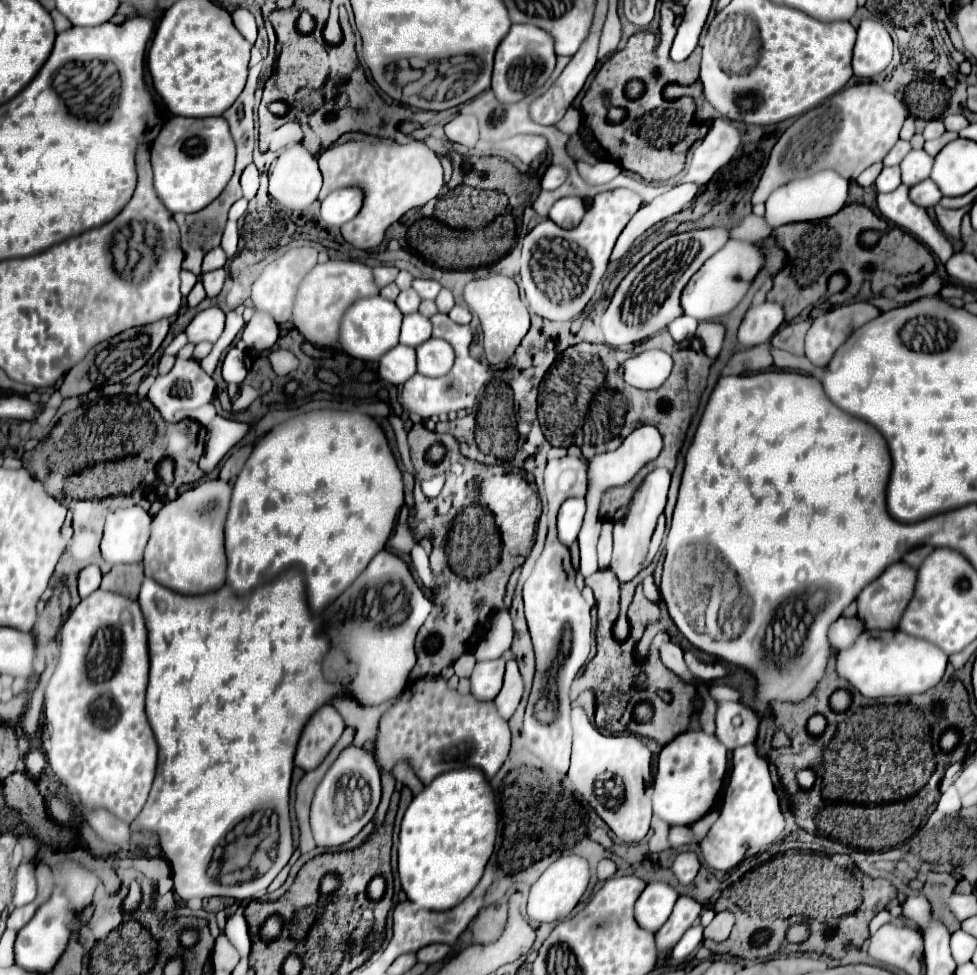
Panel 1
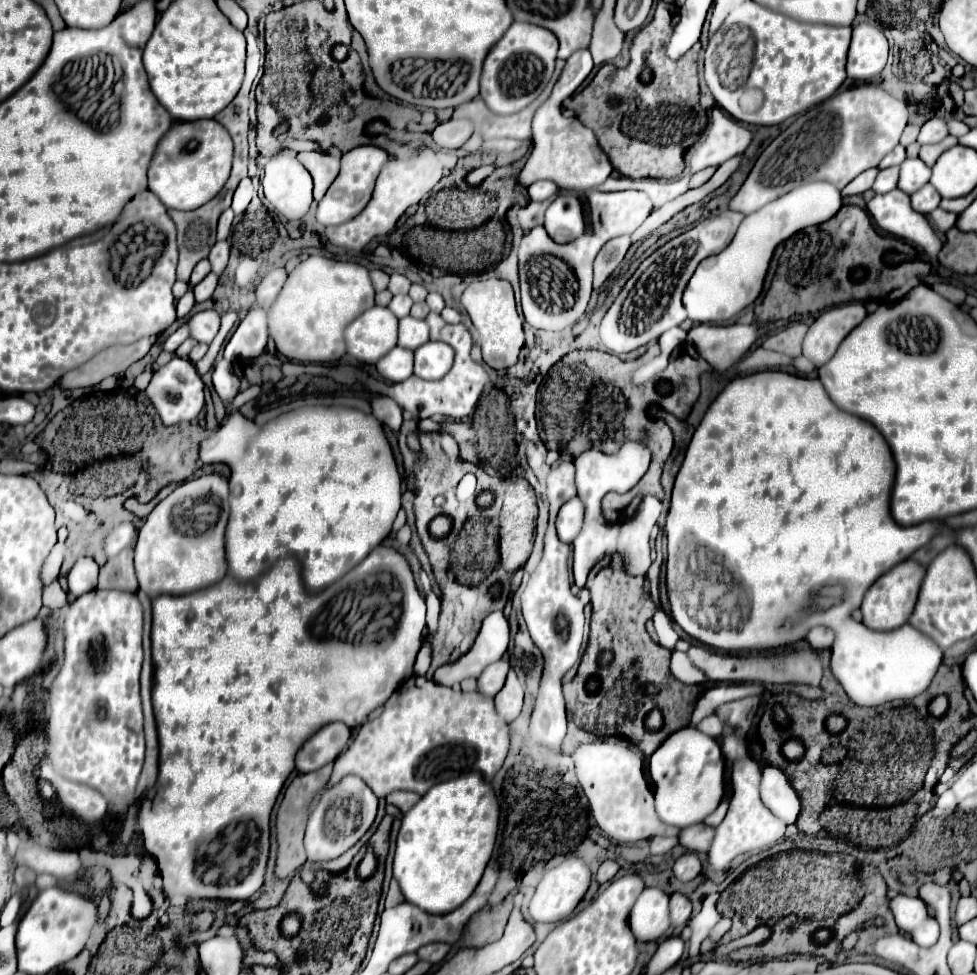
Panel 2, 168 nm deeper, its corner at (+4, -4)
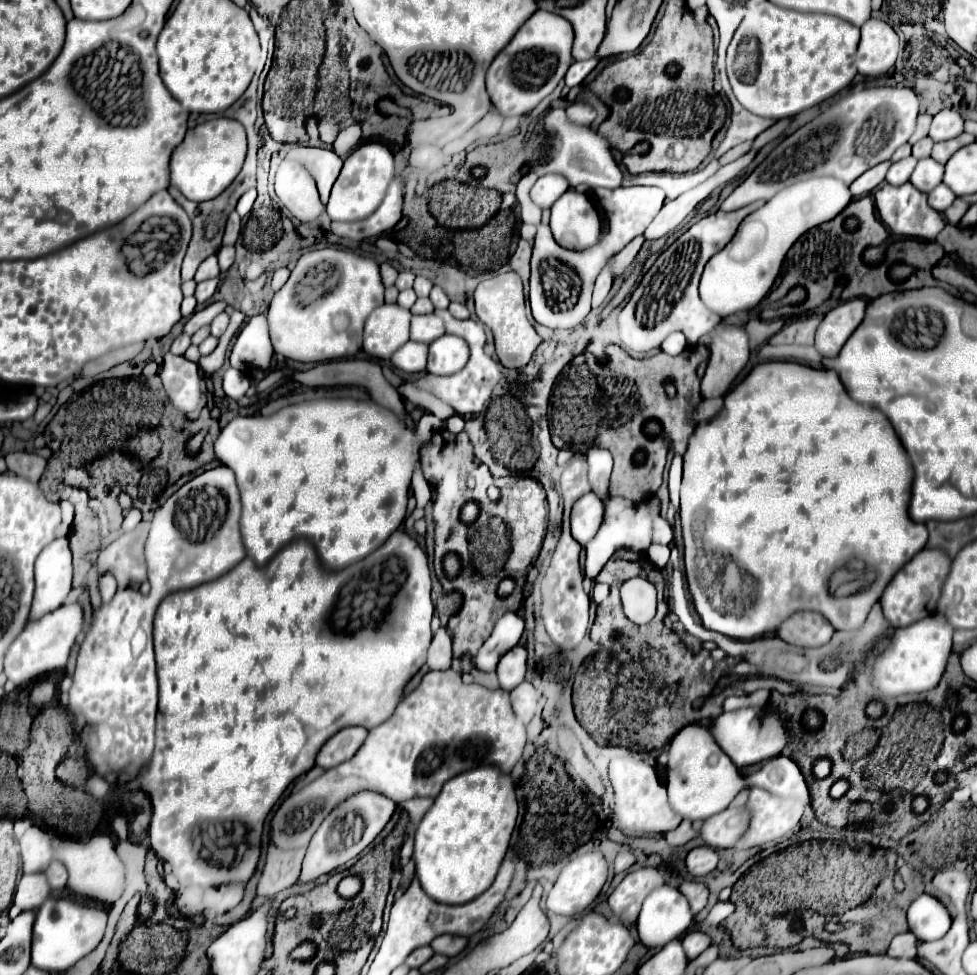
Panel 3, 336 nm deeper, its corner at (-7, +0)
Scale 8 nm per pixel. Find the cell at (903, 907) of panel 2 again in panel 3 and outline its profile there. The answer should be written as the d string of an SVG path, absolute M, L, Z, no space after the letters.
M923 893L911 903L907 922L909 931L913 931L919 941L935 941L949 931L951 915L939 899Z

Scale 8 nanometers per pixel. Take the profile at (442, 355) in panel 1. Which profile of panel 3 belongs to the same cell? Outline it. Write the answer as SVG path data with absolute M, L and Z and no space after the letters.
M443 335L429 345L427 373L453 375L469 359L469 347L457 335Z

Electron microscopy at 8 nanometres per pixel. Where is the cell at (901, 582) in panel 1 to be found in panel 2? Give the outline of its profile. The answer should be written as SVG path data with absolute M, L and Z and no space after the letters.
M906 559L906 561L898 563L894 569L890 569L886 575L882 575L864 595L864 601L860 607L862 615L864 615L864 625L868 629L876 629L876 631L892 631L892 629L898 629L904 623L908 623L908 619L914 611L924 575L926 575L926 567L914 559Z

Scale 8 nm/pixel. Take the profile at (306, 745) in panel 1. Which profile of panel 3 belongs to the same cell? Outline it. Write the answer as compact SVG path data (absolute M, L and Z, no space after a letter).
M345 727L341 731L337 731L319 749L315 763L323 769L331 769L331 767L351 759L357 753L357 749L363 745L365 737L367 737L367 729L363 729L363 727Z

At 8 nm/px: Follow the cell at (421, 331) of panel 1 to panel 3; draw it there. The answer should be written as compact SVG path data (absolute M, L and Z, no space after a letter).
M413 315L411 317L411 341L431 343L445 333L445 327L437 315Z

